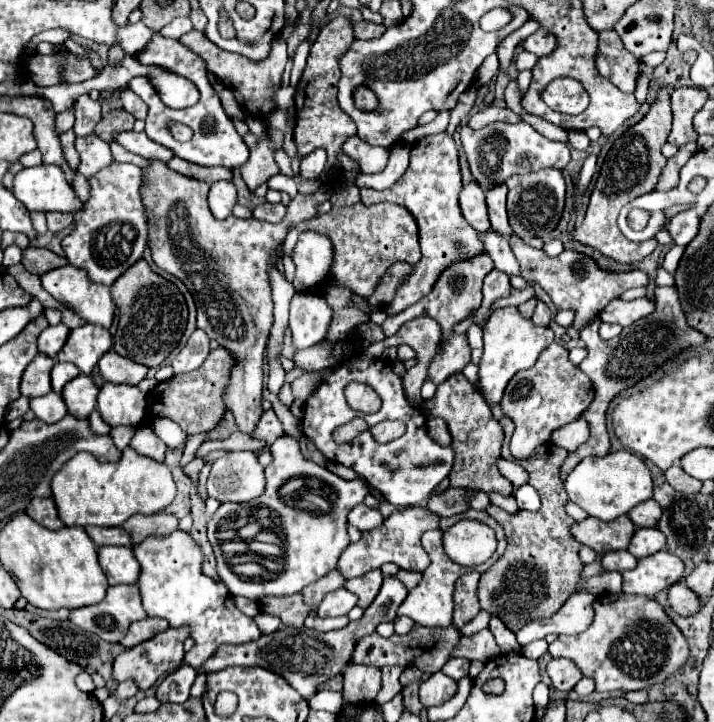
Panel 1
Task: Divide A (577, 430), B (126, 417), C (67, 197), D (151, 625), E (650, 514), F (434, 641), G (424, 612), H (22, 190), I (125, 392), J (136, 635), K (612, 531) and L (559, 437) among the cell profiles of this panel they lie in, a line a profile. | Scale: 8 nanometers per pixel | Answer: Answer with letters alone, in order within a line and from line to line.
A L
B I
C H
D J
E
F
G
K

